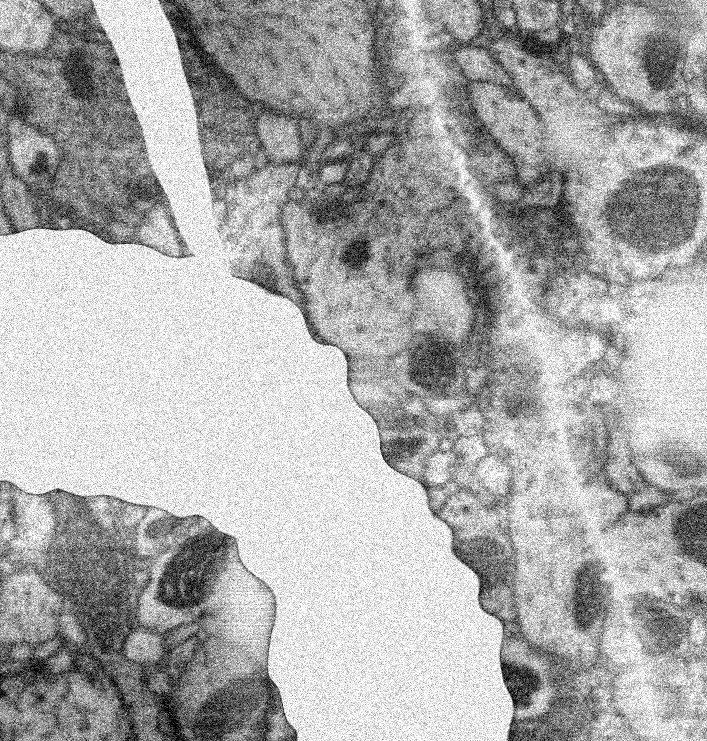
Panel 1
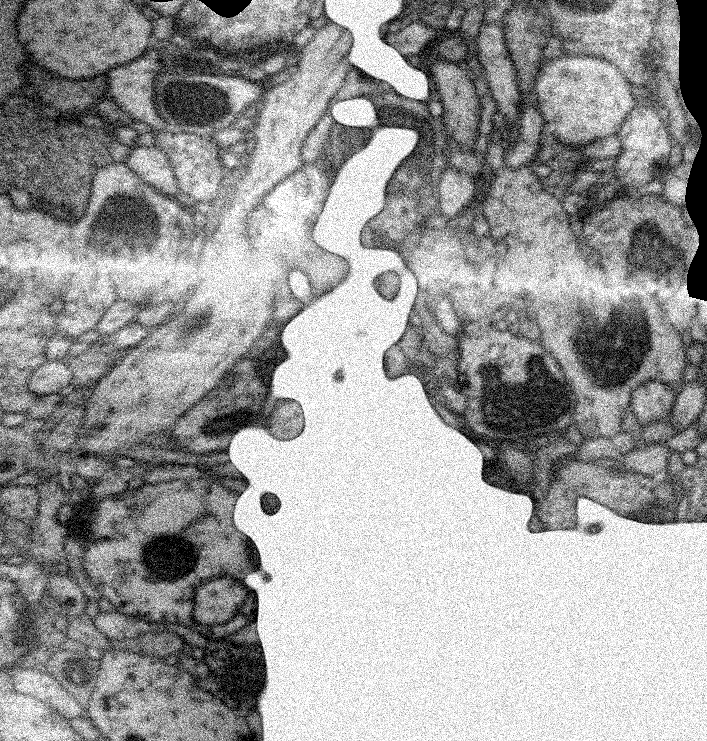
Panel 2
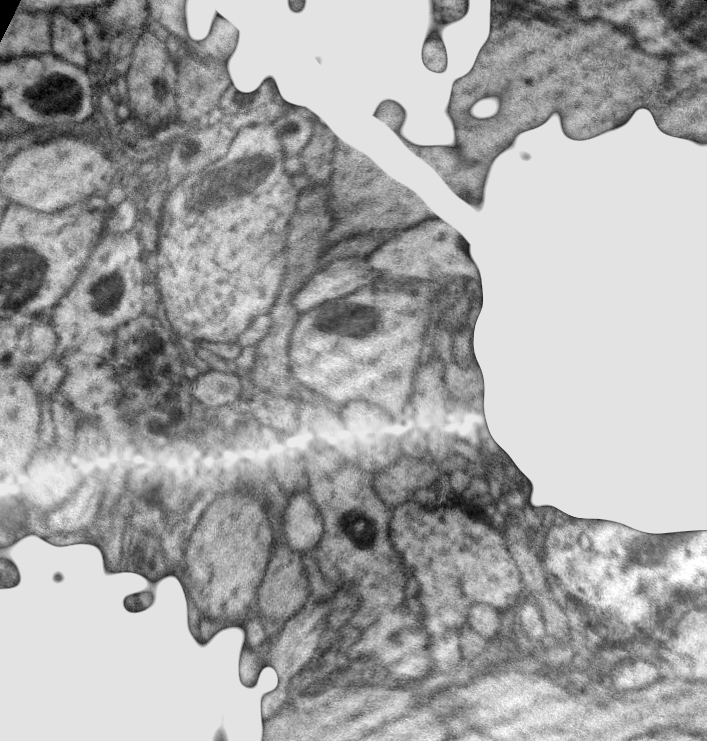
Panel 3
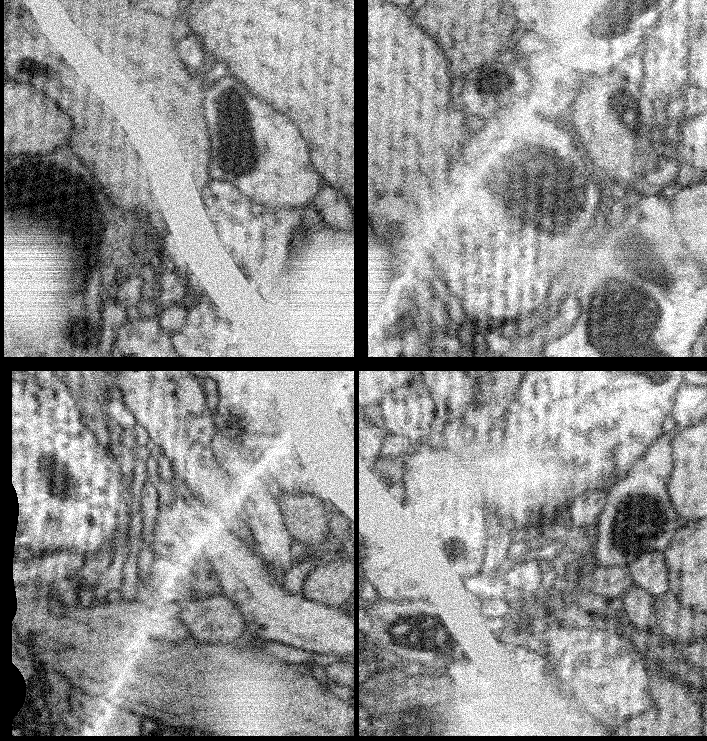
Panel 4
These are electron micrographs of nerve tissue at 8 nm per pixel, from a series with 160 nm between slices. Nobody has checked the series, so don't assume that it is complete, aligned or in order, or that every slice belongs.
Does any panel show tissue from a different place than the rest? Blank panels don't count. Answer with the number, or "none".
2

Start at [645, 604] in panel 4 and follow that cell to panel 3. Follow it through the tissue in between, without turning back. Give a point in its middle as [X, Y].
[78, 515]

